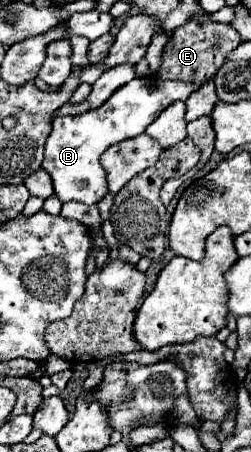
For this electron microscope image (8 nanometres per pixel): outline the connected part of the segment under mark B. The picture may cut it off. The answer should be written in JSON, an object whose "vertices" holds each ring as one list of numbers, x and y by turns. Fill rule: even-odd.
{"vertices":[[154,76,134,78,128,86,122,86,108,98,100,108,90,110,78,116,60,116,52,122,52,132,46,140,46,152,42,168,52,176,56,186,56,196,60,202,82,202,82,204,96,204,106,192,106,172,100,166,100,154,120,140,138,136,146,130,158,114,168,108,172,102,186,100,200,84,180,82,180,80,160,80]]}

